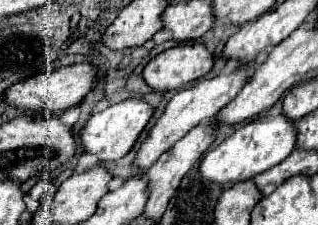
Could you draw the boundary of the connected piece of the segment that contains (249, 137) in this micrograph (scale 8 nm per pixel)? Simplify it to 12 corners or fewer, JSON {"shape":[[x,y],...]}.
{"shape":[[283,114],[237,128],[199,166],[231,186],[277,166],[295,148]]}

